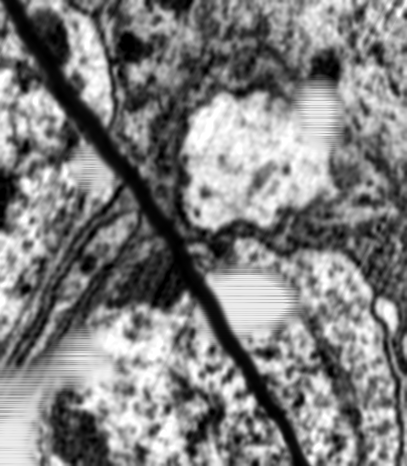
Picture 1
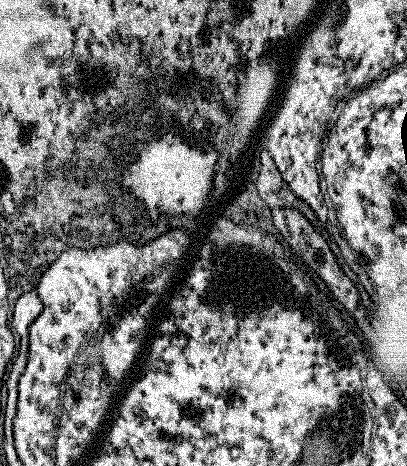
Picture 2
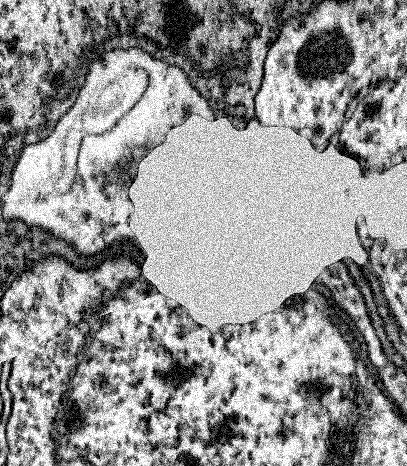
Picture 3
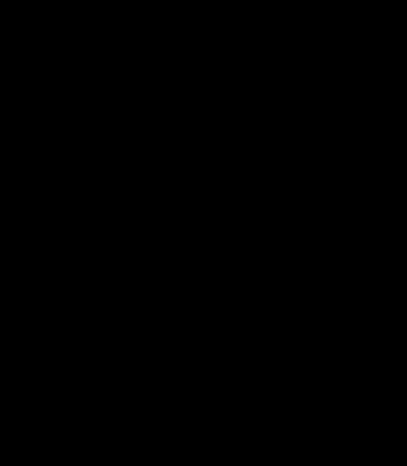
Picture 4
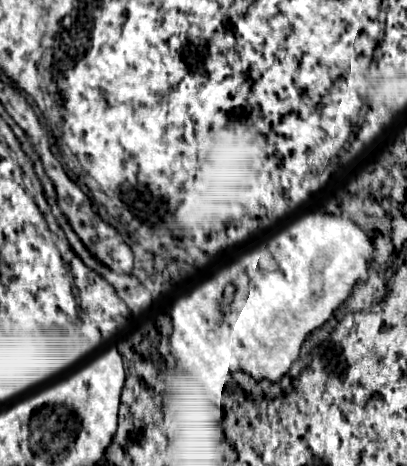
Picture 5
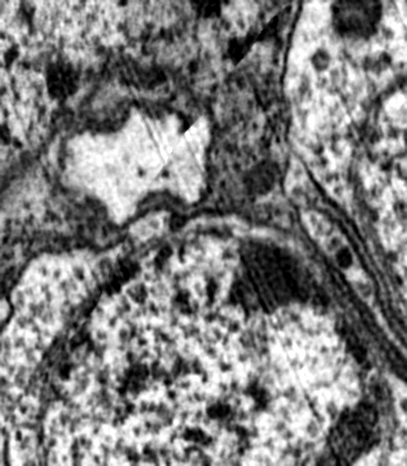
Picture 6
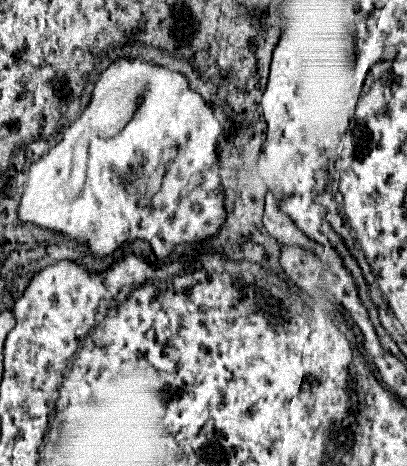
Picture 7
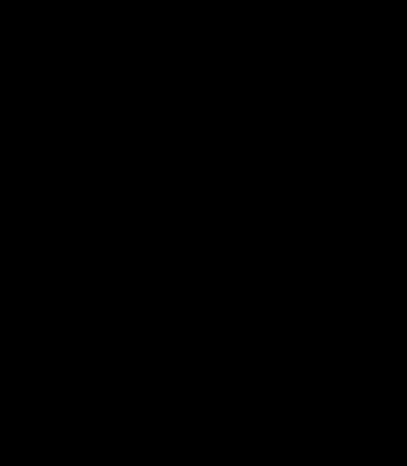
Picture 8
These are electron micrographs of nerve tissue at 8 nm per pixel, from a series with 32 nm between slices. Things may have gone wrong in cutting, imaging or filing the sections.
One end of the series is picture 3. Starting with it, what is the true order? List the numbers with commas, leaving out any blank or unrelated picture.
3, 7, 5, 1, 6, 2

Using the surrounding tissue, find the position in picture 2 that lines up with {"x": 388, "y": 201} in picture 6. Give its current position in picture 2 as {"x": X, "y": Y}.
{"x": 349, "y": 197}

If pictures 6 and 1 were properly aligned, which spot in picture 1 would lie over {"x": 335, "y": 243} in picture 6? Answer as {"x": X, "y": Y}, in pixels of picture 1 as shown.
{"x": 97, "y": 246}

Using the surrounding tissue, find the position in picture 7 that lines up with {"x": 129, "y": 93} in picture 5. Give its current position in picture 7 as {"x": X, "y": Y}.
{"x": 281, "y": 412}

